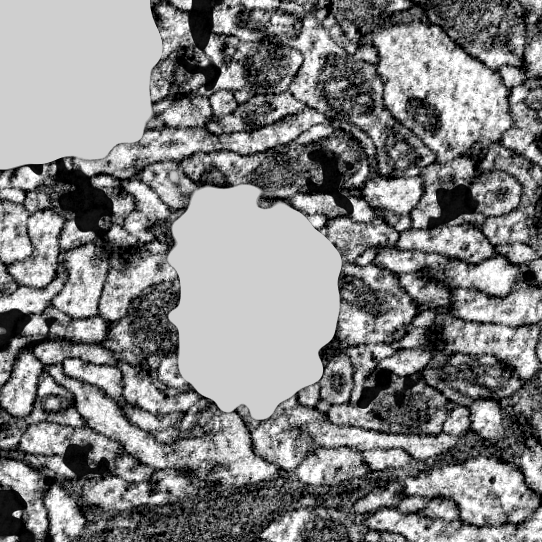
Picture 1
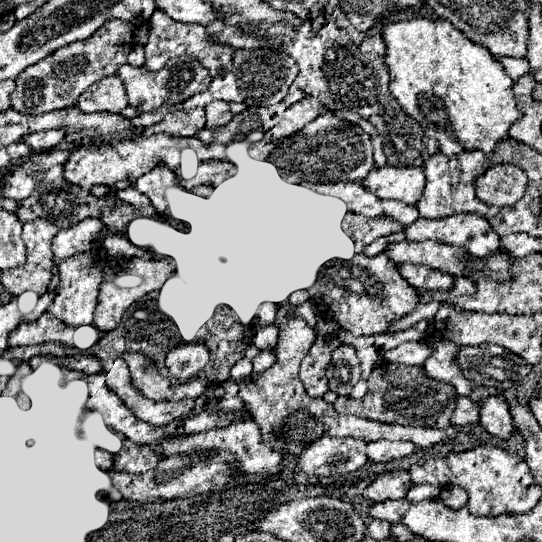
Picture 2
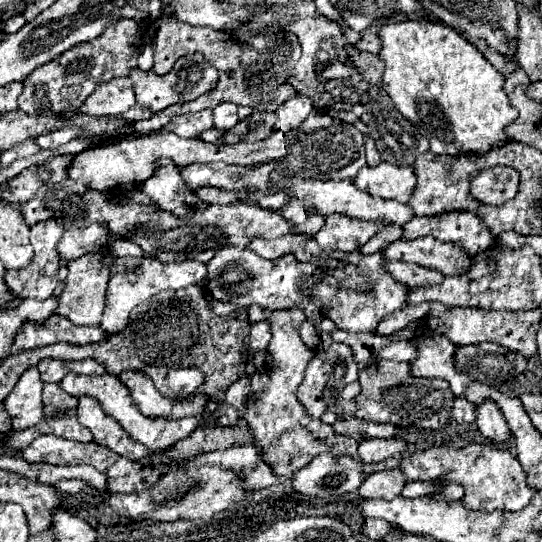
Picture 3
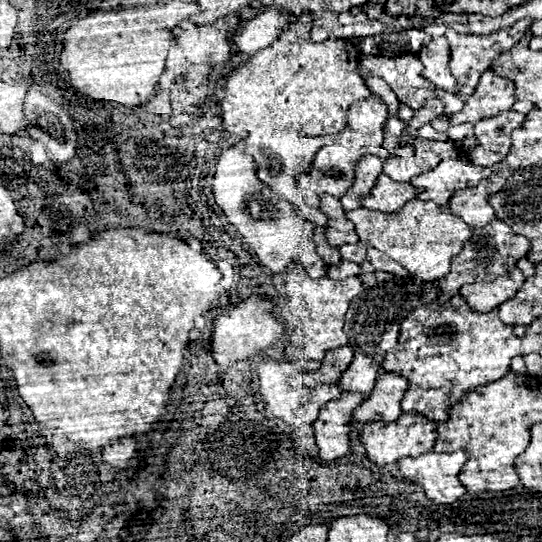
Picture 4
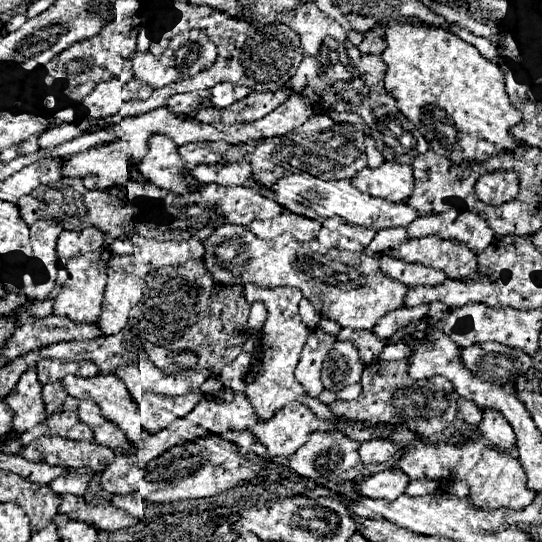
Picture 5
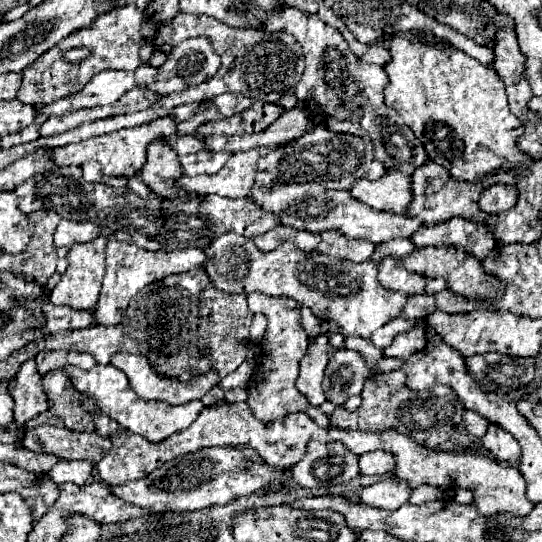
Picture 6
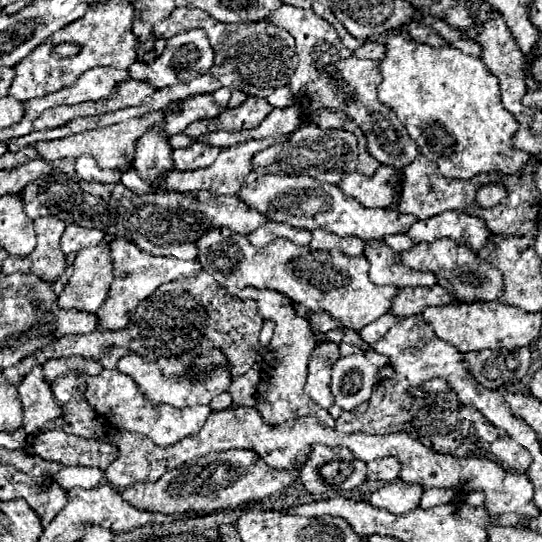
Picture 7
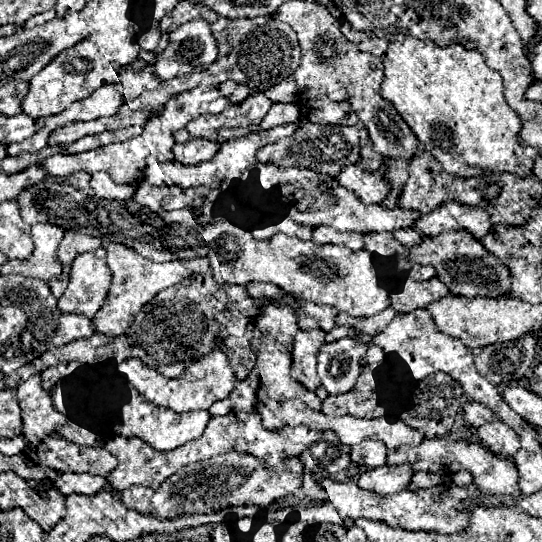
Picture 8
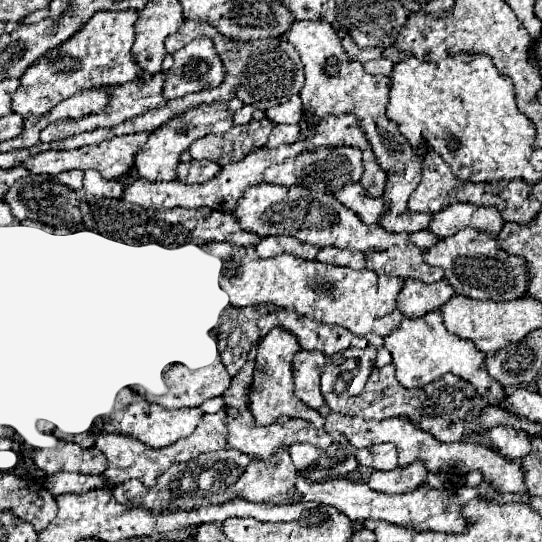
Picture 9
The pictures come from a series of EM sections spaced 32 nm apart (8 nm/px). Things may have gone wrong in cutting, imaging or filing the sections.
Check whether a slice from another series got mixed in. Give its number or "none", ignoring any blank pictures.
4

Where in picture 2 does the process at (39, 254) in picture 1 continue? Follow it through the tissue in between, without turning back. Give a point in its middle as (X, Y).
(31, 280)

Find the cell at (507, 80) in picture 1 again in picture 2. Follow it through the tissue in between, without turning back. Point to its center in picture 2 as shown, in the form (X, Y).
(516, 67)

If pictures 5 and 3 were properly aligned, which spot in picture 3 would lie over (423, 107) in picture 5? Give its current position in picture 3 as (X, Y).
(422, 106)

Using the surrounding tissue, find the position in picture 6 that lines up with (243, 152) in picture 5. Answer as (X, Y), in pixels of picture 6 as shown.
(244, 162)

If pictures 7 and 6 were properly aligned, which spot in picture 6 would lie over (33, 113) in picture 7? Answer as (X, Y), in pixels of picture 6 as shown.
(41, 118)

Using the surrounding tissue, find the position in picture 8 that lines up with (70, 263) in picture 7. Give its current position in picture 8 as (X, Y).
(68, 269)

